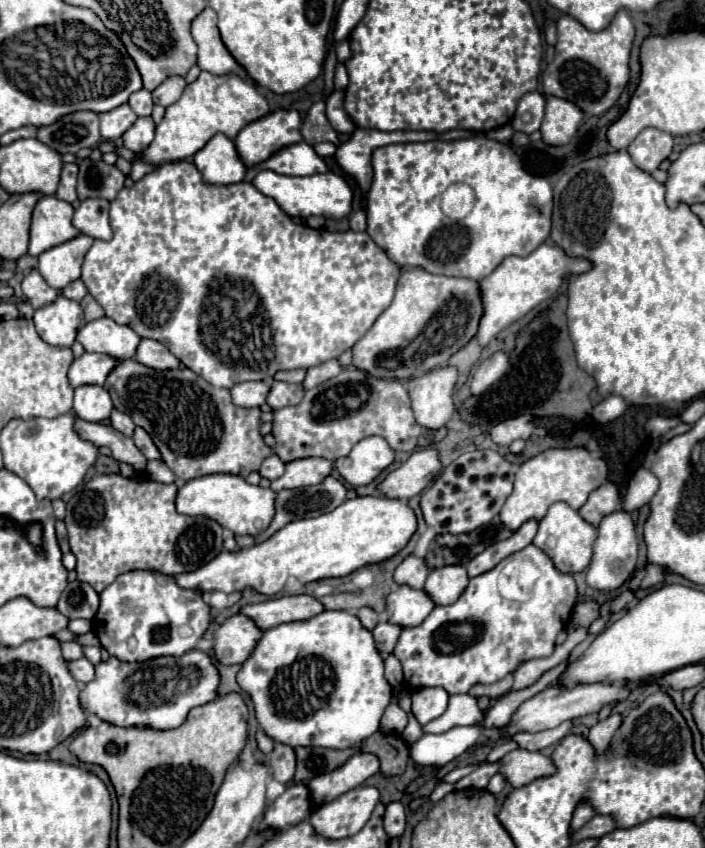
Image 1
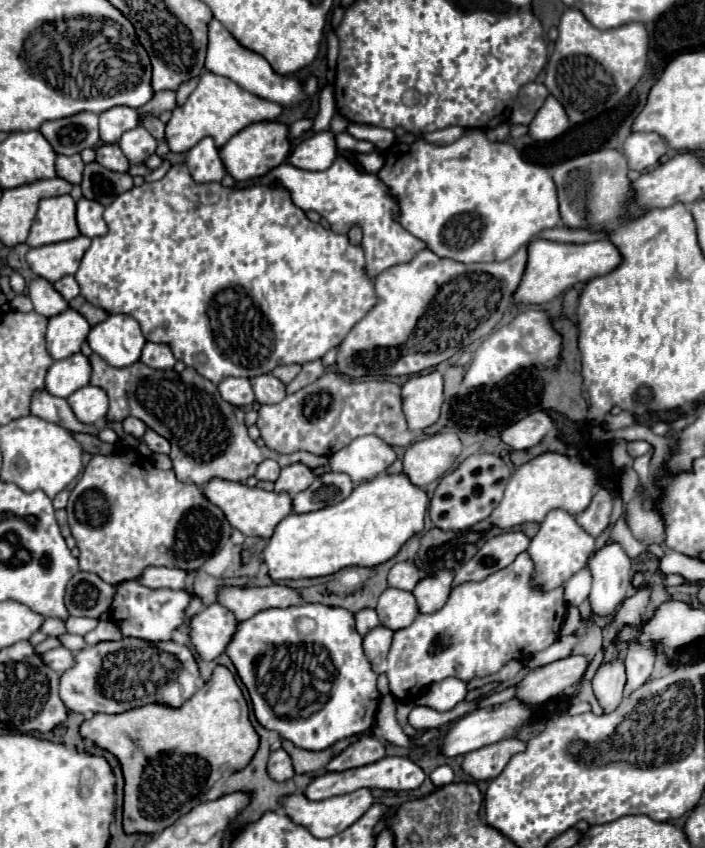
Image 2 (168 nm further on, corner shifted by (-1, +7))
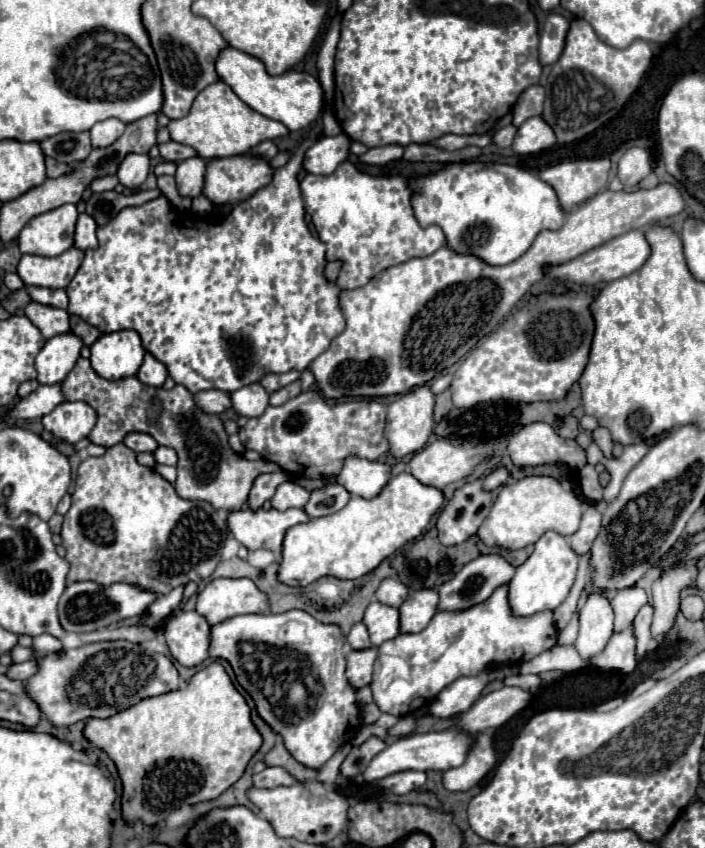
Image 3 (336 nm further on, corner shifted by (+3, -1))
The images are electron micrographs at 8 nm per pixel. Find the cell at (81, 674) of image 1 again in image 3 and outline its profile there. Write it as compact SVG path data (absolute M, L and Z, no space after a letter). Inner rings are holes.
M24 661L24 663L14 663L8 667L8 671L4 673L8 679L16 679L16 681L26 681L30 675L34 675L36 671L36 661Z

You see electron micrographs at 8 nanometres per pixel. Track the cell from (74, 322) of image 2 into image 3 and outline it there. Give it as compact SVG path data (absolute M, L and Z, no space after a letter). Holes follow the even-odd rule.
M64 333L48 339L34 361L38 373L36 381L40 385L62 383L62 379L66 379L76 359L80 357L80 349L82 341L74 333Z

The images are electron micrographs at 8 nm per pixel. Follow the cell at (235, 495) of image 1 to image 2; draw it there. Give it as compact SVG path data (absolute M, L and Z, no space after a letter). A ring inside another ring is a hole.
M220 477L210 479L202 487L204 497L214 503L216 507L222 509L226 519L234 529L238 529L242 535L252 535L252 537L264 537L268 539L274 533L274 527L292 513L292 499L288 493L276 493L276 491L264 491L260 487L248 487L246 483L236 483L236 481L226 481Z

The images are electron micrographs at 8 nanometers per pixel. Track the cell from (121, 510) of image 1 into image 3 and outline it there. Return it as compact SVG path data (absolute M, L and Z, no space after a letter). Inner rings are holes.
M118 443L114 447L108 447L106 453L100 455L100 457L88 457L88 459L84 459L82 465L78 467L76 489L74 489L74 495L72 495L72 507L64 515L60 537L62 537L62 545L66 549L66 561L70 563L70 573L66 577L68 583L74 583L74 581L94 581L94 583L98 583L102 587L108 587L112 583L128 583L128 585L136 585L136 587L140 587L144 591L150 591L150 593L156 593L156 595L166 595L166 593L170 593L178 585L186 585L190 581L202 581L202 579L212 575L212 571L216 569L216 565L220 561L222 545L224 545L224 539L226 539L226 513L210 507L210 503L182 499L174 491L174 487L158 471L140 465L138 459L136 459L136 453L130 451L124 443Z

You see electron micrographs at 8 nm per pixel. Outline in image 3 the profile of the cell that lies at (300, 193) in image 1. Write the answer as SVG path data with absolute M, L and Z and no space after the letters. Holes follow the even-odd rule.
M350 161L342 163L332 175L312 175L308 173L302 183L302 201L306 213L312 215L312 223L318 231L318 239L326 245L326 261L342 261L336 285L340 289L358 289L364 287L374 275L384 271L386 267L400 265L412 257L426 257L436 253L440 247L446 245L444 231L440 227L420 227L414 209L412 209L412 195L414 189L410 179L402 175L394 177L374 177L368 173L358 171Z

